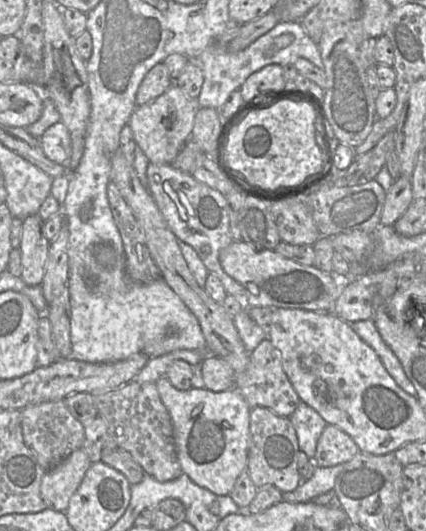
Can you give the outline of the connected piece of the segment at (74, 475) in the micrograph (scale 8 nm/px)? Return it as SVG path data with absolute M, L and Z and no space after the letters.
M79 448L55 468L46 471L41 481L40 492L48 507L65 512L70 498L91 464L86 452Z

